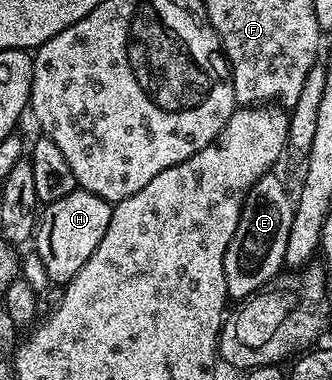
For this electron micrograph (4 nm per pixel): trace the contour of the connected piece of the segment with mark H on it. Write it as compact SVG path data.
M76 189L69 193L69 197L61 197L61 201L53 201L42 208L33 236L33 246L45 264L45 273L49 273L52 284L70 283L81 265L93 257L93 249L101 245L101 237L105 237L105 229L109 229L111 209L112 204L82 189Z

